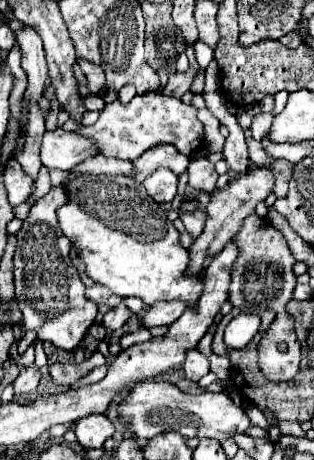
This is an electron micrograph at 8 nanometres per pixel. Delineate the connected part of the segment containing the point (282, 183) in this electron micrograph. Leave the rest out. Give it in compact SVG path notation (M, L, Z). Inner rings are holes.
M275 160L271 166L267 166L273 170L273 176L275 176L275 186L273 186L273 194L277 198L283 198L287 196L287 182L291 178L291 168L293 164L287 162L287 160Z

